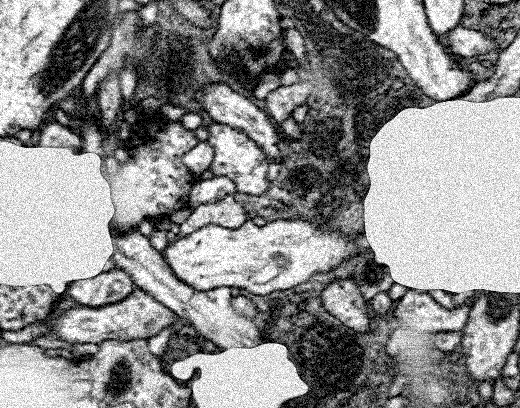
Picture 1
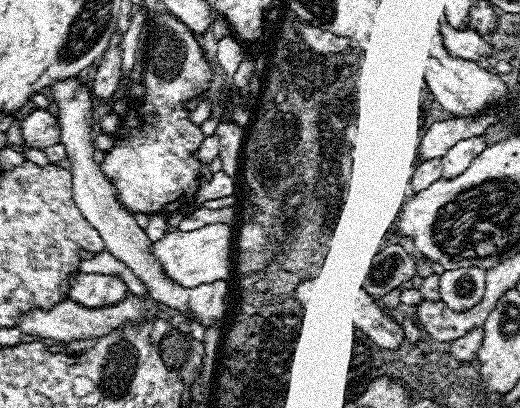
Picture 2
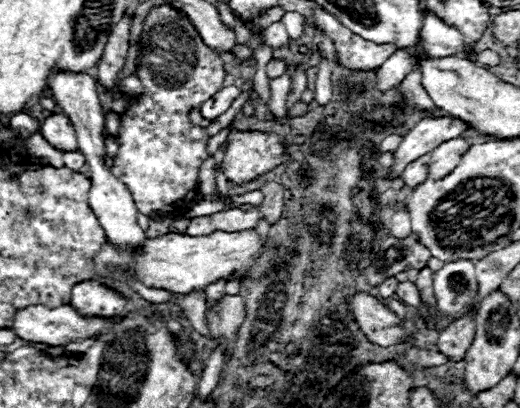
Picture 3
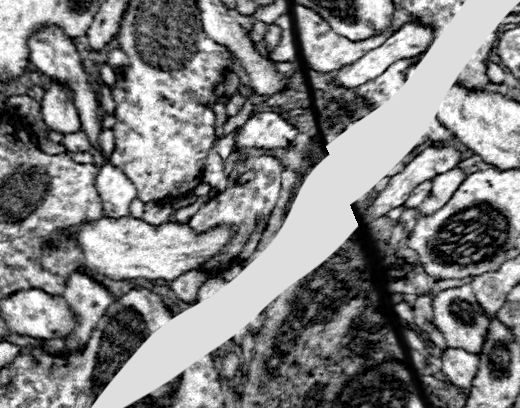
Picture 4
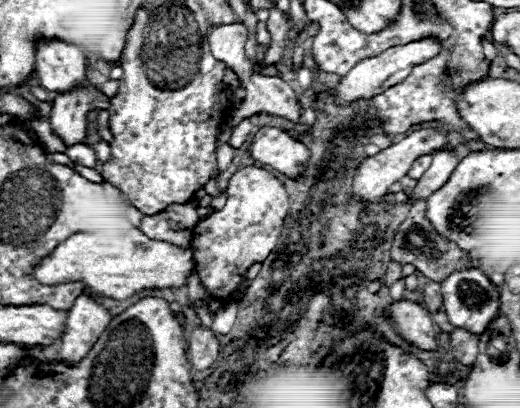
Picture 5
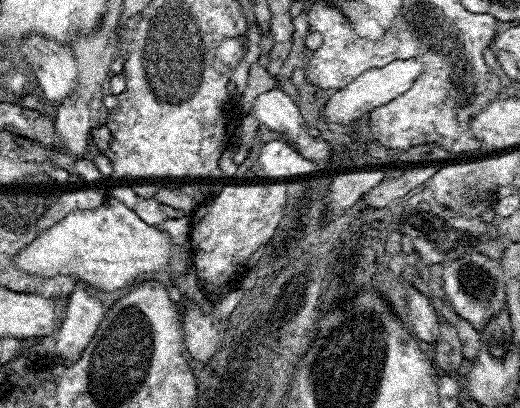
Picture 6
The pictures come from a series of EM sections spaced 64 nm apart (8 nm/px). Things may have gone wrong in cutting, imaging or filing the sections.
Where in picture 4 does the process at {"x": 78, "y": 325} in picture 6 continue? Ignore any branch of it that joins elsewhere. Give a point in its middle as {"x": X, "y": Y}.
{"x": 90, "y": 300}

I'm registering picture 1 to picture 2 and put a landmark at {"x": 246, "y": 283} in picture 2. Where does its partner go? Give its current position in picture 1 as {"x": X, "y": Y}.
{"x": 286, "y": 290}

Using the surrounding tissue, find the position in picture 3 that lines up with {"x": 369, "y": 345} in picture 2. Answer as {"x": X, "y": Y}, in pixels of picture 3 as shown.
{"x": 359, "y": 340}

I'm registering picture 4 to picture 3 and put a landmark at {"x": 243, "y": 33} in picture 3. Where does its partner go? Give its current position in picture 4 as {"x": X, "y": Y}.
{"x": 250, "y": 22}

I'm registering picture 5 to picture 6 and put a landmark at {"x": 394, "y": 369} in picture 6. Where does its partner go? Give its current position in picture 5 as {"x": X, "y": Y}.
{"x": 395, "y": 378}

